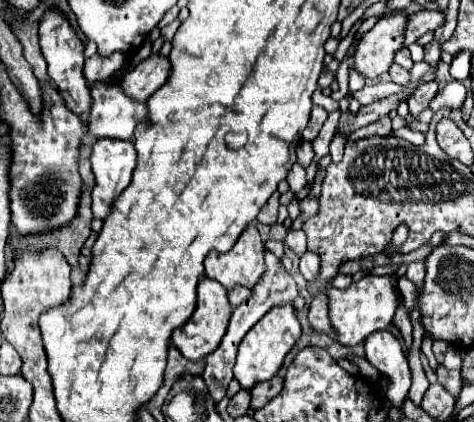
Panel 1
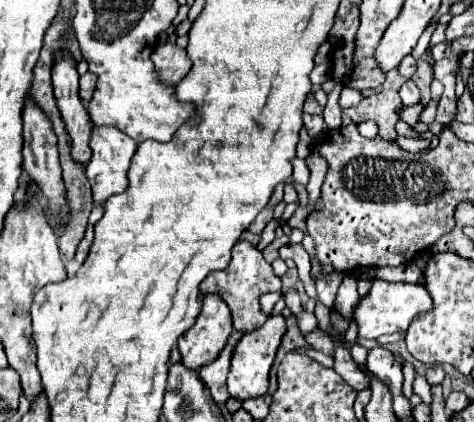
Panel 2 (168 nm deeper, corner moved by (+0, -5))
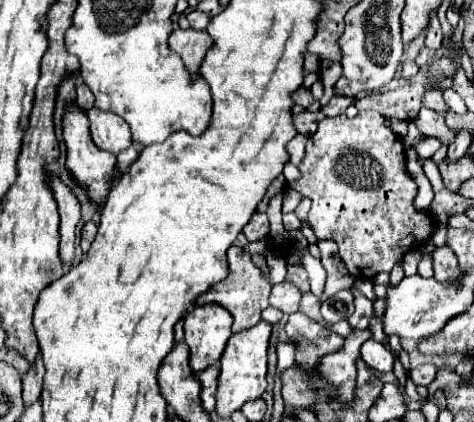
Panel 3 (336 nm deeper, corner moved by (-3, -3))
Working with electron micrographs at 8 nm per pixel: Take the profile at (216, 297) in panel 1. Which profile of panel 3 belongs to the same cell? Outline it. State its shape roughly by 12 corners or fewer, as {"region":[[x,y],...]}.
{"region":[[220,305],[194,307],[184,319],[190,369],[218,365],[232,335]]}

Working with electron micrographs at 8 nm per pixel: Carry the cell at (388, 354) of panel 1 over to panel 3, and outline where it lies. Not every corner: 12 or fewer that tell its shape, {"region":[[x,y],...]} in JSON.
{"region":[[368,339],[360,357],[378,373],[392,371],[394,355],[380,341]]}

